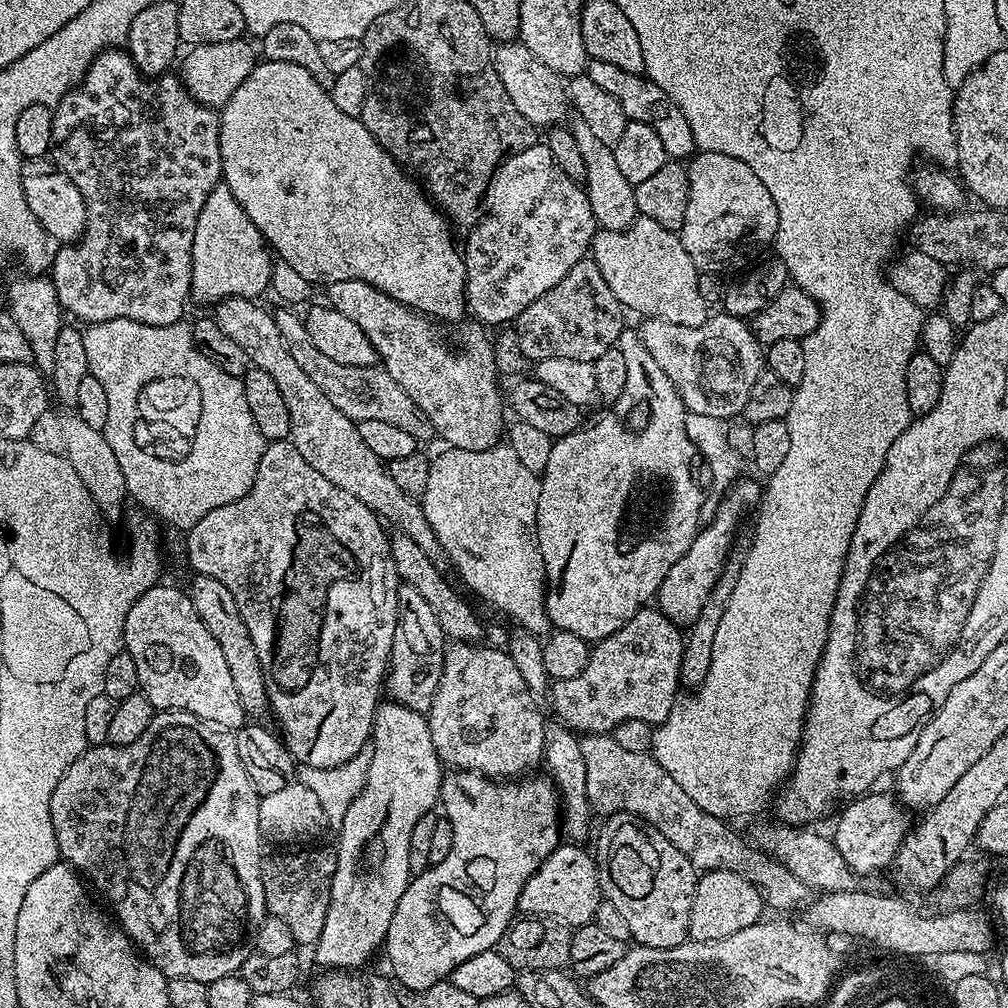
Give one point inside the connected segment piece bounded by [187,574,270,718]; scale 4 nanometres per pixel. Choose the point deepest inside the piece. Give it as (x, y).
(215, 605)

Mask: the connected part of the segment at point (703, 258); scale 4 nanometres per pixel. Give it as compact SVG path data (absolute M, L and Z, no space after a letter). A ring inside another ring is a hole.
M697 151L687 161L690 194L686 198L686 218L678 233L682 246L702 272L728 274L731 268L743 269L751 256L771 245L778 230L778 210L770 190L758 182L758 174L730 158L730 154Z

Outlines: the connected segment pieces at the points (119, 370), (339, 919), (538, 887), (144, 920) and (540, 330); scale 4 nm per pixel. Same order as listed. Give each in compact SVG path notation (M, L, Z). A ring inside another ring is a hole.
M111 320L89 324L83 329L83 334L88 371L98 378L106 390L104 437L110 450L114 450L114 458L118 458L118 466L122 466L122 478L126 478L128 496L136 499L144 512L154 516L157 521L168 523L172 528L187 530L202 522L210 510L218 510L218 506L226 506L226 502L242 498L242 494L254 486L254 474L258 474L258 462L264 453L266 441L258 426L254 426L243 379L226 374L226 370L218 370L218 366L214 366L214 362L210 362L210 358L198 350L192 329L187 323L146 326L133 320ZM144 380L196 380L196 384L200 384L200 392L204 392L204 420L200 420L200 436L196 436L196 448L192 448L192 456L188 456L180 468L172 468L172 464L156 464L156 460L124 460L124 436L128 436L128 424L132 424L132 396L136 396L136 388L140 388Z
M384 702L376 709L376 723L372 726L372 738L370 741L372 751L372 761L369 764L369 772L366 774L366 785L354 798L354 802L350 804L350 808L346 811L345 817L338 827L340 833L340 845L335 845L336 869L334 870L334 878L332 879L332 889L330 890L330 906L326 910L326 926L322 926L322 934L320 939L314 945L316 951L316 960L321 964L324 970L360 970L365 967L364 964L376 951L385 947L388 931L390 930L390 918L394 918L394 910L396 904L402 898L402 894L406 894L408 889L408 881L410 879L410 834L414 834L414 822L418 822L418 818L429 815L437 807L440 798L440 782L442 779L442 761L440 755L436 752L434 746L434 738L430 738L430 726L428 725L428 717L425 713L415 712L406 706L395 702Z
M561 842L534 870L534 874L522 886L519 911L528 918L543 918L559 920L573 929L595 921L596 911L600 905L602 893L600 890L600 868L598 860L576 842Z
M160 710L153 715L150 726L142 730L140 737L134 738L134 742L97 744L85 748L81 756L62 774L58 786L54 786L54 794L50 794L50 822L54 826L60 860L76 869L93 889L96 887L108 899L107 907L111 915L144 959L151 962L163 976L194 978L197 982L209 984L218 978L239 973L242 962L246 962L256 947L256 932L266 915L262 886L264 869L260 856L262 833L258 822L260 797L250 782L250 774L246 774L246 766L242 766L242 758L238 758L236 737L231 731L218 728L189 712Z
M585 258L553 286L542 298L534 298L514 321L518 346L528 362L546 358L574 358L578 362L593 362L620 339L626 327L625 309L614 296L602 271L591 258Z

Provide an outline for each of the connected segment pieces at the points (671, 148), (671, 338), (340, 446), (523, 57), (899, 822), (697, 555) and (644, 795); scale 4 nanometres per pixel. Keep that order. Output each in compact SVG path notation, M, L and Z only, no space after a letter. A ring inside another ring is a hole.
M589 59L586 75L590 82L595 82L602 90L606 90L606 94L612 95L618 101L622 110L626 110L629 120L637 120L650 126L650 130L658 134L662 147L673 161L687 161L697 151L694 134L690 134L690 122L686 122L686 114L682 114L682 110L678 110L678 106L670 102L666 90L649 80L647 75L622 70L622 66L614 66L614 62L594 59Z
M709 315L702 326L678 326L674 322L648 318L643 321L644 325L639 325L638 331L654 362L662 366L662 374L670 378L685 409L694 414L706 414L707 417L728 422L731 416L739 417L743 413L750 398L750 390L754 390L754 382L758 382L761 372L765 371L766 352L751 327L741 317L719 315Z
M226 298L215 305L214 319L218 326L222 326L222 331L229 336L237 346L242 346L246 350L248 362L251 367L258 370L266 370L270 378L274 378L274 386L278 386L278 394L286 402L286 410L290 410L290 439L292 445L334 486L346 490L346 494L354 494L358 502L362 502L376 516L380 517L385 525L393 529L405 532L437 565L443 565L446 557L444 547L438 542L430 522L426 522L421 501L407 496L398 487L398 482L390 478L385 461L380 460L362 442L362 434L358 434L357 423L342 414L338 407L330 402L329 398L311 382L309 375L294 362L294 357L287 349L286 342L283 341L275 325L273 313L264 309L260 302L255 299L246 298Z
M500 42L495 45L492 61L510 102L518 109L518 114L526 118L537 129L544 130L549 126L561 123L564 115L569 115L568 89L560 73L550 70L546 62L541 62L526 45L519 42Z
M869 791L845 803L844 813L842 808L835 817L836 833L831 833L830 836L833 846L844 859L844 865L861 878L867 877L867 872L874 872L878 868L887 869L910 831L909 809L895 795L887 796L884 792L876 791Z
M737 479L719 497L719 504L716 512L713 514L712 520L705 523L700 531L696 533L690 550L686 550L686 554L682 554L682 558L678 558L678 562L674 562L674 566L670 566L670 570L666 570L666 578L662 578L662 586L656 591L654 604L655 607L659 608L661 614L666 618L670 618L670 622L676 624L677 628L681 630L687 629L698 618L698 614L702 614L702 606L706 606L706 598L710 598L710 594L714 590L718 578L724 572L725 564L730 559L730 553L728 551L732 548L732 539L736 536L736 527L740 524L740 515L747 508L755 509L762 499L762 484L759 479L756 480Z
M588 734L580 741L582 748L582 762L586 764L586 794L597 813L611 814L625 812L635 816L637 820L644 820L654 830L662 834L662 838L674 842L686 858L696 868L697 873L713 872L725 868L737 872L742 878L760 889L765 905L769 909L777 908L777 913L788 914L791 908L807 905L813 899L814 889L806 886L786 870L786 866L779 864L767 852L748 844L736 832L727 828L725 821L714 814L706 814L694 798L662 766L658 766L651 754L643 752L634 754L618 742L614 742L611 734Z

